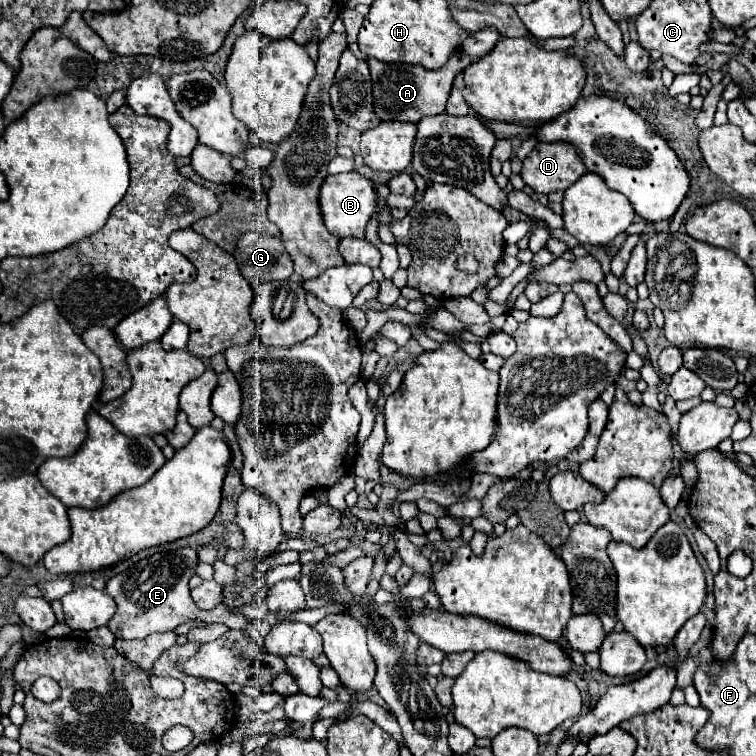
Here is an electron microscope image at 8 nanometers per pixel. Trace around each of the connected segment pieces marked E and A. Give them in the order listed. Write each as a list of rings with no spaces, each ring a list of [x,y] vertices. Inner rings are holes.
[[[179,548],[143,558],[129,570],[113,576],[105,586],[105,592],[117,602],[117,614],[107,624],[113,636],[123,640],[145,638],[155,632],[169,632],[179,624],[195,618],[199,608],[195,606],[187,584],[195,574],[197,562],[199,558],[193,548]]]
[[[459,52],[449,58],[449,62],[439,70],[425,70],[417,64],[385,64],[375,58],[367,60],[373,80],[373,108],[379,120],[399,120],[399,122],[419,122],[425,116],[445,112],[445,104],[451,92],[453,78],[471,64],[471,56]]]

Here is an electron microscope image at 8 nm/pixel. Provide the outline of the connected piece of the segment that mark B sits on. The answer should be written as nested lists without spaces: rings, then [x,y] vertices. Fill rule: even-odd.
[[[343,172],[343,174],[327,174],[327,180],[323,180],[323,188],[319,188],[319,208],[323,216],[325,228],[337,236],[353,236],[353,238],[365,238],[365,226],[371,220],[375,212],[375,192],[371,180],[357,172]]]

